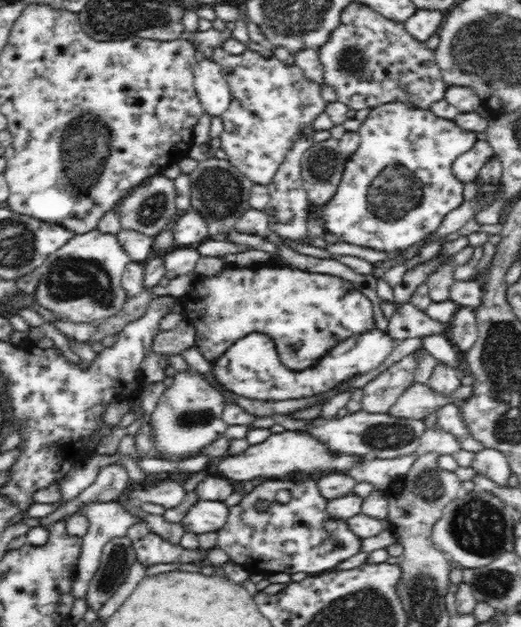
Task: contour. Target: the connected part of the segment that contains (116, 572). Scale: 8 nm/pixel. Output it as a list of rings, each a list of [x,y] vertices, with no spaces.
[[[128,536],[114,537],[110,539],[102,549],[100,555],[100,565],[90,579],[89,589],[85,599],[87,607],[98,610],[116,593],[120,585],[126,581],[130,568],[137,560],[137,553],[135,552],[133,541]]]

